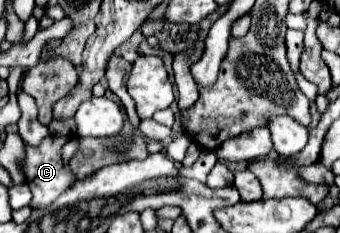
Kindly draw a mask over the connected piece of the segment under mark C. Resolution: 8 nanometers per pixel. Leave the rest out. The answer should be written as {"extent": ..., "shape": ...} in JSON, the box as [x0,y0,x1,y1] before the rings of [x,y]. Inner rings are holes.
{"extent":[19,136,79,208],"shape":[[[49,136],[39,146],[25,146],[25,158],[19,162],[21,172],[25,176],[25,184],[33,192],[31,208],[47,208],[59,194],[71,188],[71,182],[77,178],[71,174],[69,160],[75,156],[75,150],[79,148],[77,136]]]}

